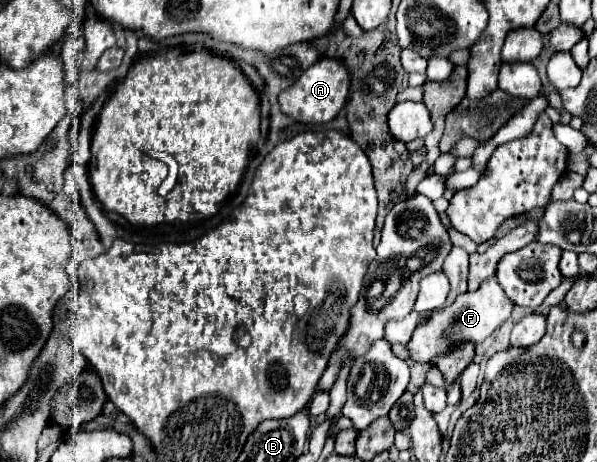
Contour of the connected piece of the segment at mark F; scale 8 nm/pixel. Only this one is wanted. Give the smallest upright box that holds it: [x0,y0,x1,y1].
[407,275,513,363]

